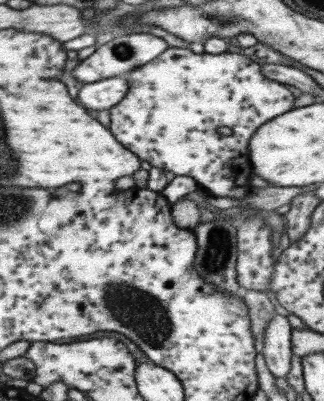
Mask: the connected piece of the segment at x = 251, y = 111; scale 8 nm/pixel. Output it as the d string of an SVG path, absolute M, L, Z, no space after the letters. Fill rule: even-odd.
M168 47L150 62L128 72L126 82L128 89L124 98L108 110L108 130L114 134L116 142L128 148L140 162L144 160L151 166L178 176L190 176L204 193L236 198L240 202L251 188L248 184L252 176L252 166L248 160L250 136L260 124L294 108L293 95L288 86L264 78L260 66L242 53L194 54L186 47ZM219 126L230 128L232 134L220 136L217 132Z

